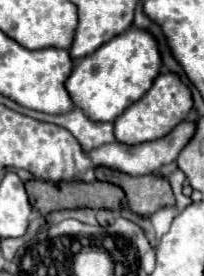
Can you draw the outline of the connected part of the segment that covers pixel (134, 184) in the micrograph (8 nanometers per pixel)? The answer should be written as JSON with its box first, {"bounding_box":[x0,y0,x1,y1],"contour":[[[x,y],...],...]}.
{"bounding_box":[96,168,174,216],"contour":[[[96,168],[96,178],[112,182],[126,192],[128,206],[138,216],[152,216],[160,208],[174,206],[174,194],[166,178],[130,176],[110,168]]]}

